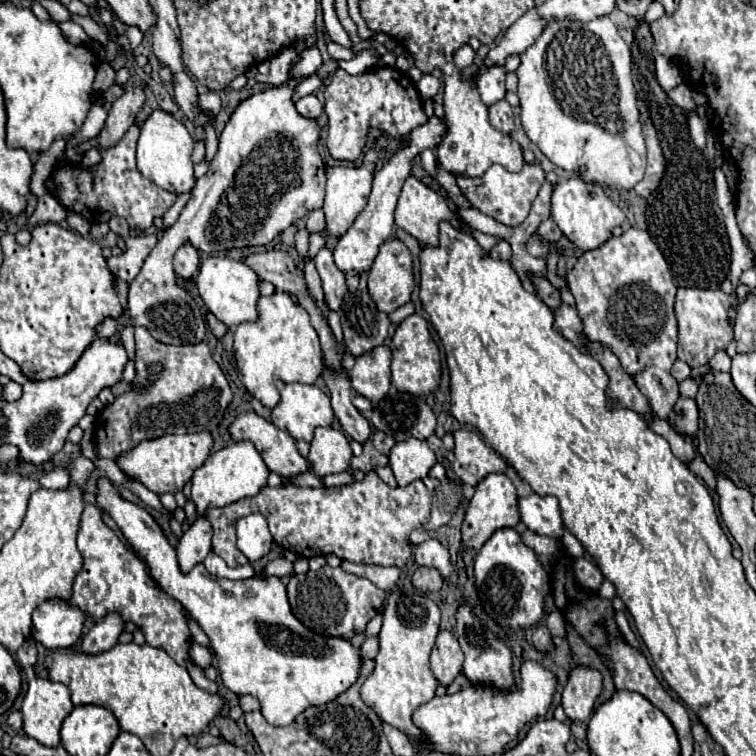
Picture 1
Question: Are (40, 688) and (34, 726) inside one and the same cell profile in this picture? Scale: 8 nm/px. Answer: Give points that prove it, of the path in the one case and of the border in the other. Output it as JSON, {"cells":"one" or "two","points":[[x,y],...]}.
{"cells":"one","points":[[52,700],[30,725]]}

